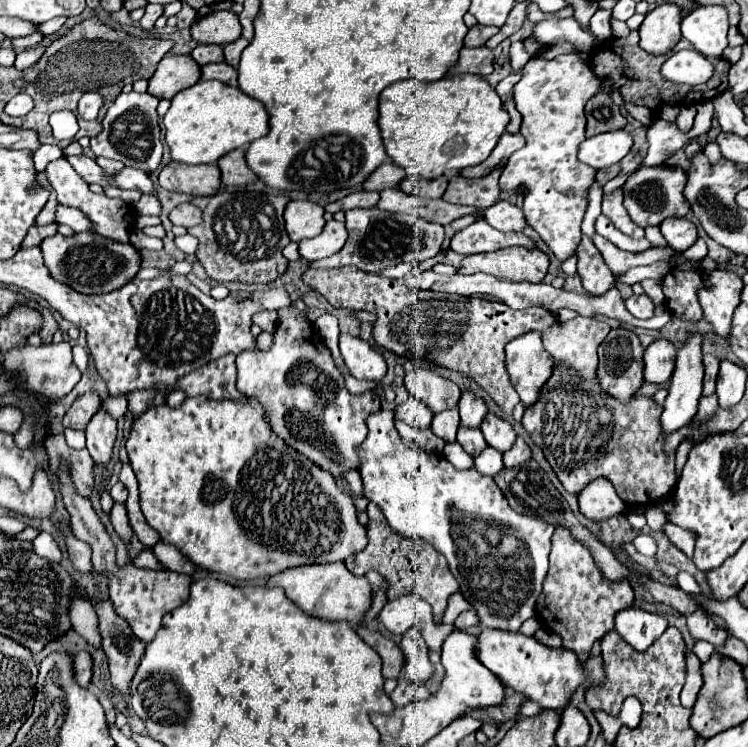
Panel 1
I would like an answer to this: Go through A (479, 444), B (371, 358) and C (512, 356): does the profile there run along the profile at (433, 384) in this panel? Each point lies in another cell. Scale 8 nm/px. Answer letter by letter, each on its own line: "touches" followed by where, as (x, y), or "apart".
A: apart
B: apart
C: apart

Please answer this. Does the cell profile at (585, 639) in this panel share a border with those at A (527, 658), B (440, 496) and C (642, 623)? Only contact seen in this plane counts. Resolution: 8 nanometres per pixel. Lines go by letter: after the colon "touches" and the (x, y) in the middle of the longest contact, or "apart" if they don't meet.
A: touches (574, 652)
B: touches (547, 569)
C: touches (620, 611)

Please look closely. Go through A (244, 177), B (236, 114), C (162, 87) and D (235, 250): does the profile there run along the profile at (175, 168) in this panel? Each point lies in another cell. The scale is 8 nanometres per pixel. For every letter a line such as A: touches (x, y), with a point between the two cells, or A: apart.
A: touches (220, 174)
B: touches (193, 164)
C: apart
D: touches (207, 195)

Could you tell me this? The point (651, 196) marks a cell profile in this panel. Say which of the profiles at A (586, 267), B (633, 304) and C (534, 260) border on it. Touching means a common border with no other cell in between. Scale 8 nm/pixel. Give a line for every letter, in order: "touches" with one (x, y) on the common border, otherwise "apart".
A: apart
B: apart
C: apart

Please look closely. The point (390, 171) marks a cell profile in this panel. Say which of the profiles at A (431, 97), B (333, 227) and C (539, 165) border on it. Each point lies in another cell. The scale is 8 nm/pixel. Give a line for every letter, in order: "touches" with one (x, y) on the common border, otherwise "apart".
A: touches (398, 165)
B: apart
C: apart

